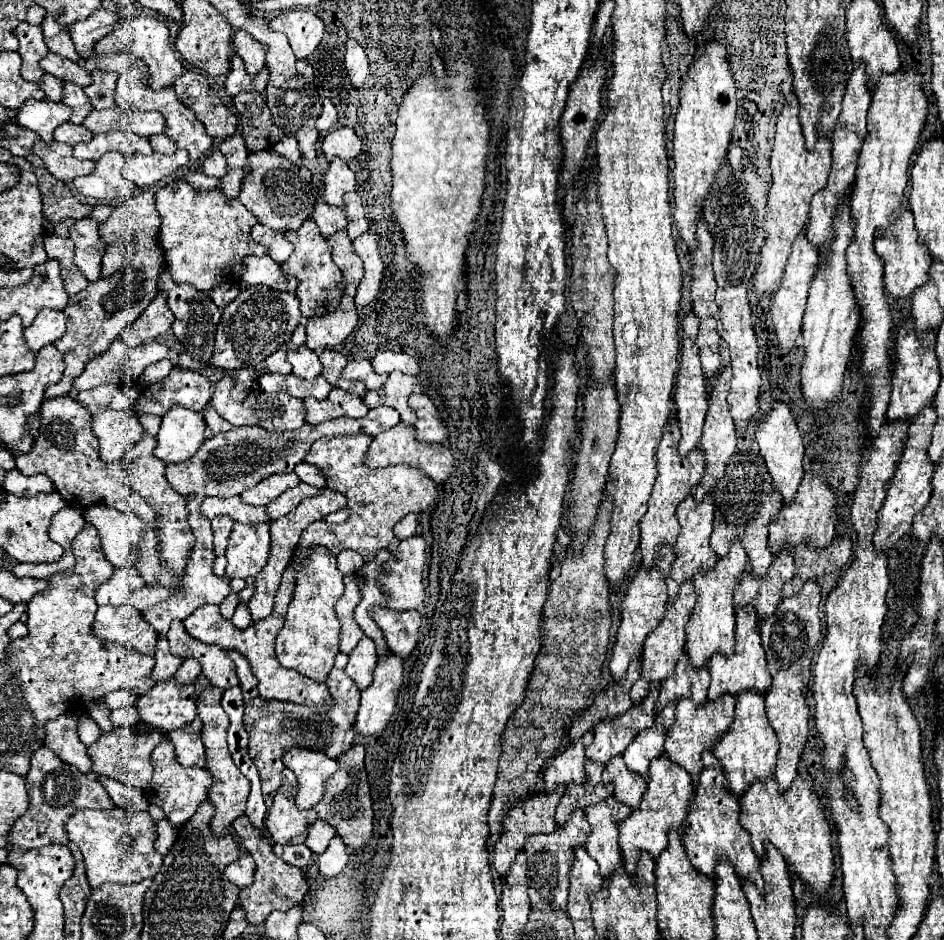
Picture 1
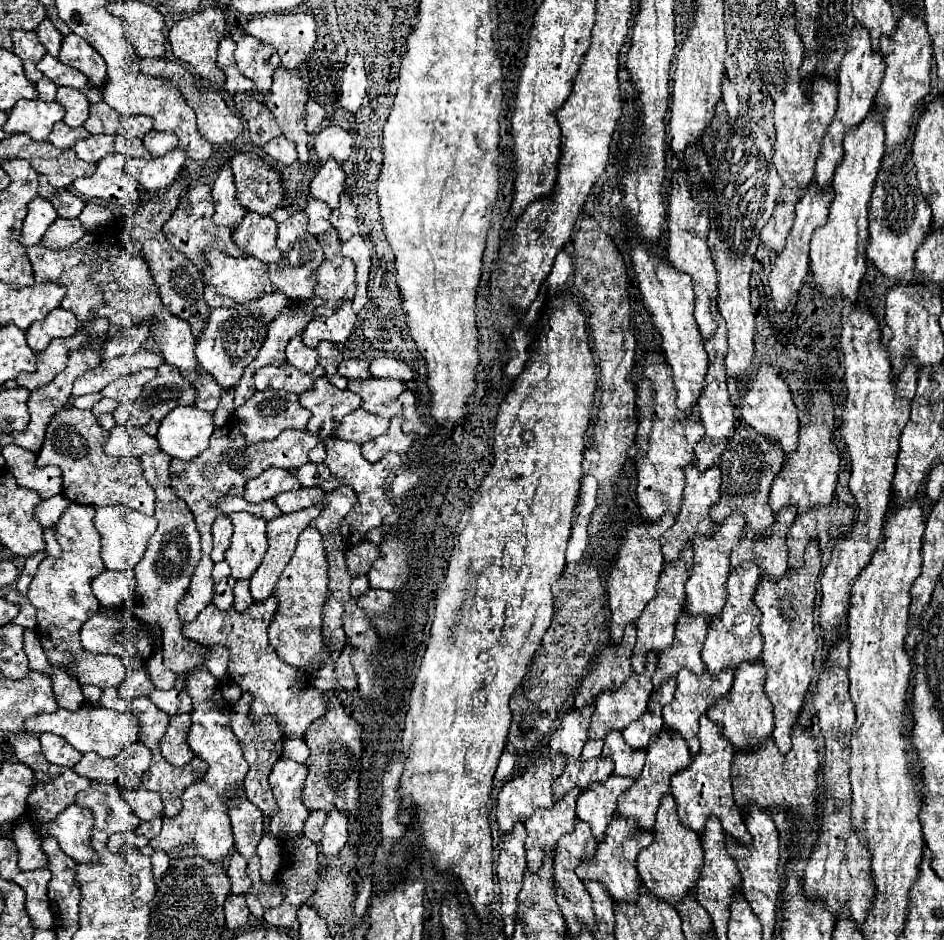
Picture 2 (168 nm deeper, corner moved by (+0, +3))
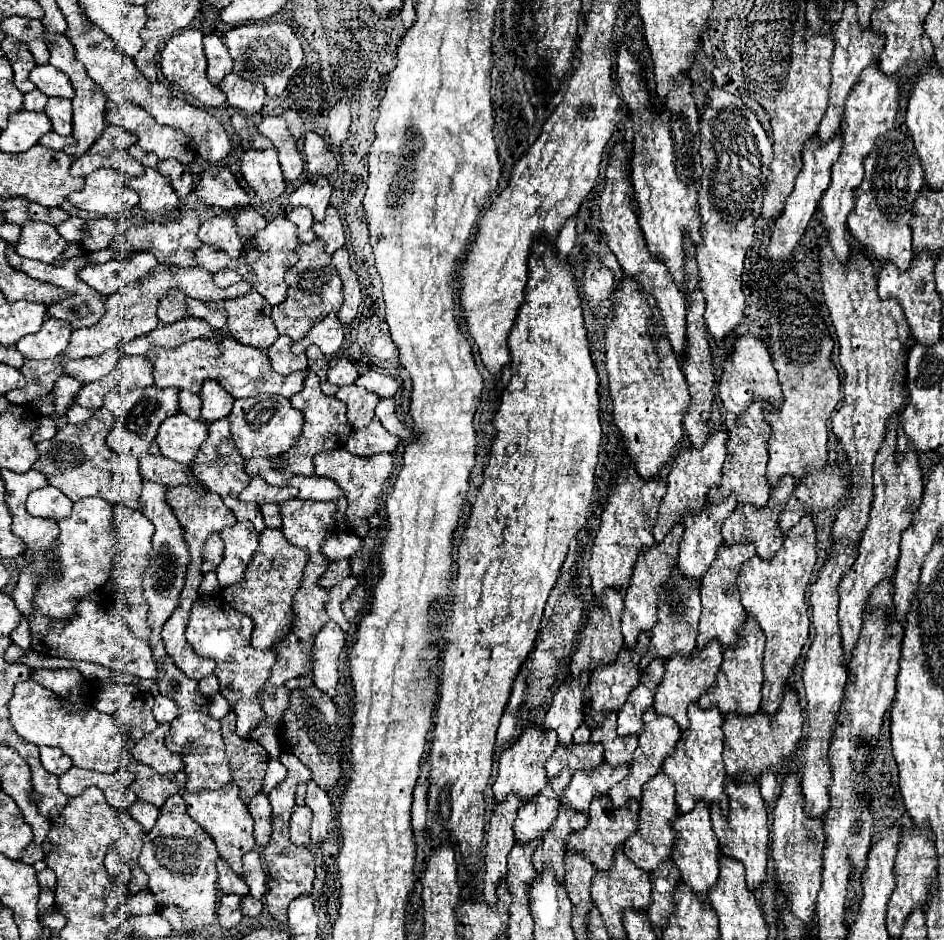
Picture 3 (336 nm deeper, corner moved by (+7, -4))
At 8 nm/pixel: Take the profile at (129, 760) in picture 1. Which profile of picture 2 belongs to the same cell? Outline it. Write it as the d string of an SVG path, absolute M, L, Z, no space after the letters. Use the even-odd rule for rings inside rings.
M136 741L112 759L100 757L98 753L84 753L82 761L72 769L86 779L118 785L118 789L138 789L150 757L152 751L142 741Z

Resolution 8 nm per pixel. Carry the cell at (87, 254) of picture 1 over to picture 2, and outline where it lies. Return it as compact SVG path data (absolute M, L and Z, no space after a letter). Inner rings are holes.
M58 217L50 225L50 229L42 237L42 241L44 241L44 245L48 245L52 249L60 249L60 247L72 245L82 235L86 235L86 229L80 223L80 219L62 219L62 217Z

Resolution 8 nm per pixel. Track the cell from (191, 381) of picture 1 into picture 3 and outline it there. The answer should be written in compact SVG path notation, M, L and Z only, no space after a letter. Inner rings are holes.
M143 388L143 390L133 390L133 392L119 392L113 390L105 396L105 406L111 410L115 424L107 436L107 444L121 456L135 456L141 458L147 454L151 442L157 436L159 424L167 418L177 414L179 410L179 390L177 388Z

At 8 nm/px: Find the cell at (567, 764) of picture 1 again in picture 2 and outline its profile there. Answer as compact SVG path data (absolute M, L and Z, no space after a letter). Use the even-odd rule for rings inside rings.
M588 703L582 711L572 709L564 715L562 725L552 733L550 739L550 759L558 755L580 759L582 747L588 741L592 713L594 713L594 703Z

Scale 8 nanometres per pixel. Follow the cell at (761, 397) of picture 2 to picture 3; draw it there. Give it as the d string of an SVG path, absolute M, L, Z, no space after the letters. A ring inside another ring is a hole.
M743 334L743 336L735 338L733 348L729 350L729 354L721 366L723 366L723 372L717 382L717 390L719 390L719 398L725 406L725 410L739 416L751 406L755 396L761 396L765 402L773 402L773 400L781 398L781 386L777 382L777 372L771 364L769 350L761 342L761 338L757 338L753 334Z

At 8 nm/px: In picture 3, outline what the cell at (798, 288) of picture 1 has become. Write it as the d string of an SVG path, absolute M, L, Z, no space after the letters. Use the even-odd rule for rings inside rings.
M841 130L835 132L833 140L821 144L817 140L817 136L811 136L805 146L803 146L803 168L795 180L795 188L793 192L789 194L789 198L785 200L785 208L783 208L783 214L775 220L775 228L773 228L773 234L771 234L771 242L767 246L767 256L771 260L785 260L789 256L793 256L823 192L829 188L829 182L831 182L831 166L837 162L839 158L839 152L843 148L843 136L841 136Z

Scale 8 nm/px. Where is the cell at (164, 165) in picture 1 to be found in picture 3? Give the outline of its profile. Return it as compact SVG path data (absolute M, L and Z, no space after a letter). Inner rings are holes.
M145 168L145 174L141 178L127 176L125 184L133 188L139 196L139 208L149 214L169 214L179 208L179 196L171 188L169 180L161 176L155 168Z

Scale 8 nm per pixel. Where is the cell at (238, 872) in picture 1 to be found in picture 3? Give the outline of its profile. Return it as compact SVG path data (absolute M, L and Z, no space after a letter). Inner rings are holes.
M223 858L217 860L217 872L219 872L217 884L223 890L223 894L239 894L239 896L249 894L249 886L235 872L231 872L229 864L225 864Z

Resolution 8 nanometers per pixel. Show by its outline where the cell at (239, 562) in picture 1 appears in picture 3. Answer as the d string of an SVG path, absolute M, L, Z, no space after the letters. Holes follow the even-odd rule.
M237 522L235 526L221 530L219 536L225 544L225 550L223 550L223 560L217 566L215 574L221 588L225 588L243 580L243 572L251 562L253 552L257 550L259 534L255 532L253 524Z

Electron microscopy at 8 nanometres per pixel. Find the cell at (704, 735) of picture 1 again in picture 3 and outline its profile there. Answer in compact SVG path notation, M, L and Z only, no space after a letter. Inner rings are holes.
M709 644L709 648L703 648L701 652L697 652L697 648L693 650L693 656L671 656L667 662L665 662L665 674L657 686L657 692L655 692L655 710L657 714L665 714L665 716L671 716L679 726L681 730L689 728L689 722L687 722L687 706L691 702L697 702L701 694L705 694L713 682L715 682L715 676L719 672L719 666L721 666L721 660L723 660L723 648L721 644Z

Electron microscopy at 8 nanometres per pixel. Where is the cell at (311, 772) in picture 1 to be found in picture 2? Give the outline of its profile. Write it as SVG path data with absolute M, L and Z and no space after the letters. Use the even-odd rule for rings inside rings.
M286 739L284 741L284 757L292 759L292 761L298 761L298 763L306 763L308 761L308 747L304 743L304 739Z

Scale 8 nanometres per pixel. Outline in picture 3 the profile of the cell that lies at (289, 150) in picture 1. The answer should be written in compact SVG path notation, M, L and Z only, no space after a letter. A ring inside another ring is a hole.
M275 148L243 152L241 174L263 202L269 202L271 198L279 196L285 188Z

